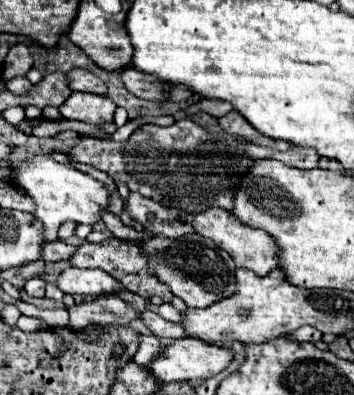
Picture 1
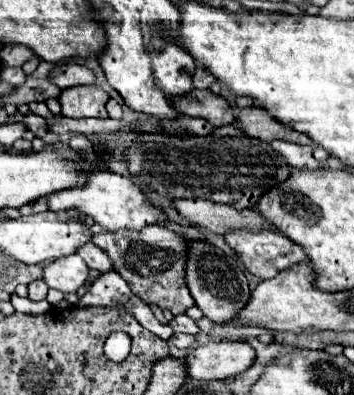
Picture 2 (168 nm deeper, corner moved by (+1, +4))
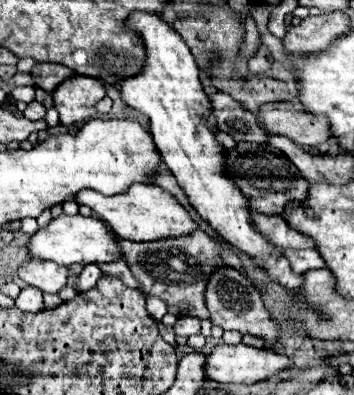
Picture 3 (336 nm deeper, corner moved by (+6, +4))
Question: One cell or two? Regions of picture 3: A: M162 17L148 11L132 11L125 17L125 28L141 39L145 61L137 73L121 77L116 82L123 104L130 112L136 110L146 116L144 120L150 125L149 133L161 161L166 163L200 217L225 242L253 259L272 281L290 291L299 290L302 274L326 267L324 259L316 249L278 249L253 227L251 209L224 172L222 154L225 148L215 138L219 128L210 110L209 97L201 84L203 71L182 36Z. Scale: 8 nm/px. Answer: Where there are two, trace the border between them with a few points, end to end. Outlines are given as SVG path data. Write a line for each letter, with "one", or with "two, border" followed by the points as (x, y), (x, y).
A: two, border (281, 249), (279, 253), (288, 263), (290, 270), (301, 275)

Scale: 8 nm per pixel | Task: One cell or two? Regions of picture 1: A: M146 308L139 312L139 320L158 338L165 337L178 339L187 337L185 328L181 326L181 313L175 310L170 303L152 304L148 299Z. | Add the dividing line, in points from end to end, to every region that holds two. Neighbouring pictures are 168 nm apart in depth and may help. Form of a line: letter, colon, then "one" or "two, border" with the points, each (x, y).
A: two, border (148, 310), (156, 312), (170, 321), (180, 323)

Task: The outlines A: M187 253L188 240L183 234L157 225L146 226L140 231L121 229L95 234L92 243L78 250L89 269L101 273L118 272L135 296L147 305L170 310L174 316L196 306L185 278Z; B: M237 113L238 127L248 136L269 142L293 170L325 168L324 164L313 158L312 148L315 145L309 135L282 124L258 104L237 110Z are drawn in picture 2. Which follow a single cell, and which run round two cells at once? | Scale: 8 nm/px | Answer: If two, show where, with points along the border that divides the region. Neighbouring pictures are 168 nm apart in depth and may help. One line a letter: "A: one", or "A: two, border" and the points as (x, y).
A: two, border (91, 243), (98, 246), (108, 256), (114, 270)
B: two, border (269, 142), (273, 139), (284, 139), (312, 147)

